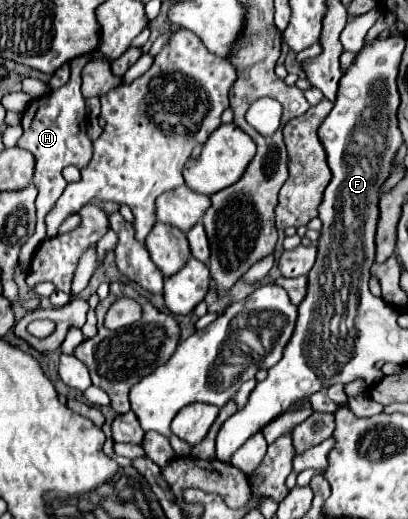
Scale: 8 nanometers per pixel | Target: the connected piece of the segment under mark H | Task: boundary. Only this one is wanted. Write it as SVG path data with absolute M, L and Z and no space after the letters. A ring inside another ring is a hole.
M93 52L71 60L71 78L69 78L69 82L65 86L61 86L59 90L51 92L49 96L35 98L23 114L23 122L21 122L23 136L19 138L17 146L29 150L35 156L33 184L39 190L37 202L35 202L37 204L37 230L21 247L18 259L19 265L24 266L27 270L31 264L33 254L45 240L45 216L55 206L55 202L59 200L59 196L63 194L63 190L67 186L61 170L69 164L73 164L77 168L83 168L91 160L93 142L87 136L87 110L85 110L85 98L81 94L81 70L91 60L91 56L93 56Z

